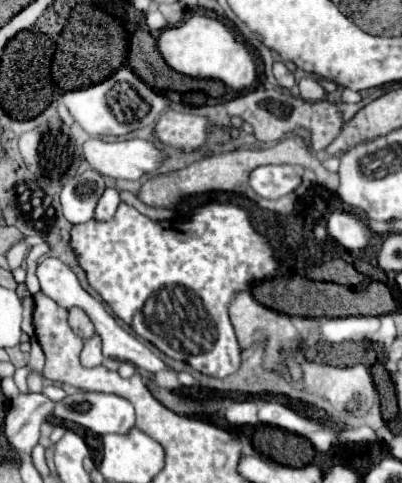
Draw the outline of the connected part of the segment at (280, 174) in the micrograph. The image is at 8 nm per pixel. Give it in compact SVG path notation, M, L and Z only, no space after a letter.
M261 165L251 171L251 189L265 199L279 199L293 193L303 177L299 165Z

